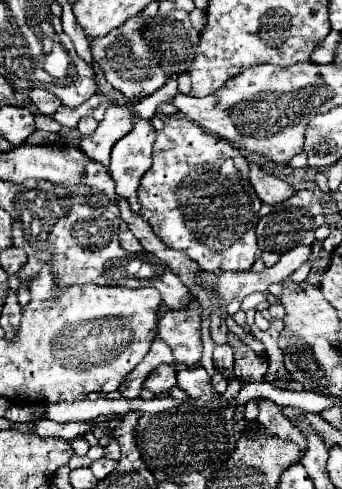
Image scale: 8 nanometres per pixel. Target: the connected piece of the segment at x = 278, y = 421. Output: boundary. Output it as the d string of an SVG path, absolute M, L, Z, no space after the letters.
M260 398L258 402L260 406L260 414L258 414L258 424L266 426L266 430L278 438L282 438L284 442L294 442L300 448L300 456L304 456L304 452L308 450L308 442L302 436L302 432L288 422L288 418L284 418L282 414L282 406L274 404L272 400Z

